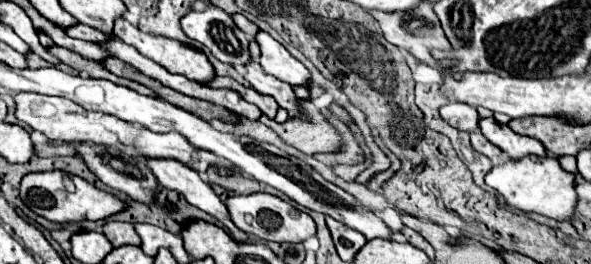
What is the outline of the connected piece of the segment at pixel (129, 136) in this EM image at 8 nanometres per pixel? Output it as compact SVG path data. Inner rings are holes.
M18 92L16 94L16 118L34 130L40 130L48 136L48 140L62 140L62 142L96 142L102 146L112 146L116 150L130 150L138 158L174 158L184 162L186 166L194 168L194 152L202 152L196 146L190 146L182 134L166 132L158 134L144 126L136 126L132 122L114 118L102 112L86 112L76 102L60 96L44 96L34 92Z

